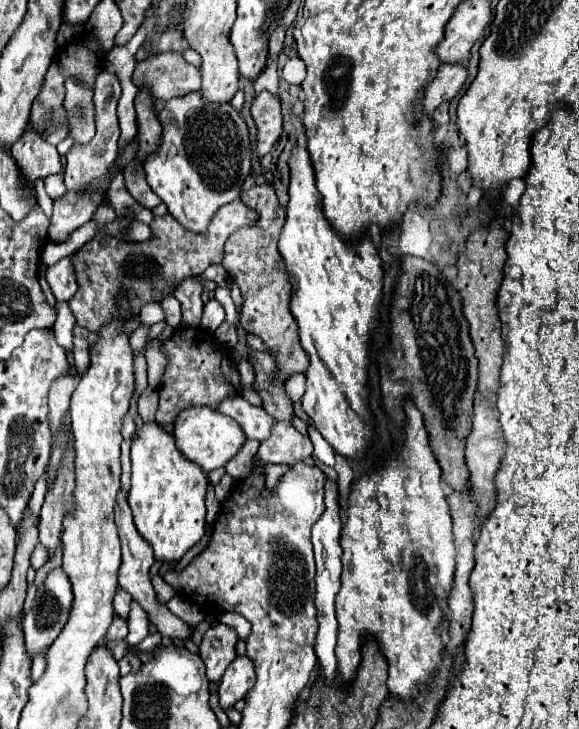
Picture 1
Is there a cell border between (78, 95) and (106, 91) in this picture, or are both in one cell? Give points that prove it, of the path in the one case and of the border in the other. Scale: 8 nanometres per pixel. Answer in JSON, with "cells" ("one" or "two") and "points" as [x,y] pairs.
{"cells":"two","points":[[75,144],[88,143],[95,136],[96,125],[95,110],[93,103],[94,90]]}

